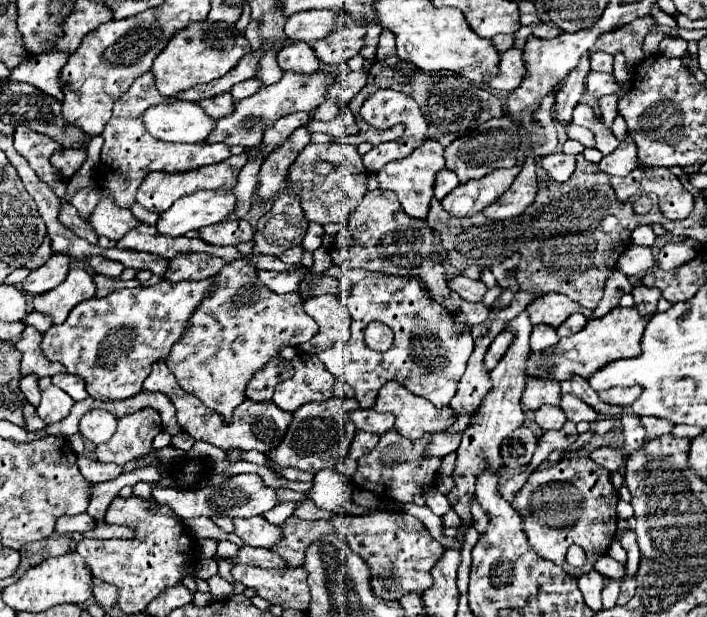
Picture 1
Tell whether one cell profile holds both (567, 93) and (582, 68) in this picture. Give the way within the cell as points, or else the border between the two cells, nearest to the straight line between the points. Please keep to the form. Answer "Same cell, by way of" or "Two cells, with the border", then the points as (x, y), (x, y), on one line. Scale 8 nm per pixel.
Same cell, by way of (574, 79)

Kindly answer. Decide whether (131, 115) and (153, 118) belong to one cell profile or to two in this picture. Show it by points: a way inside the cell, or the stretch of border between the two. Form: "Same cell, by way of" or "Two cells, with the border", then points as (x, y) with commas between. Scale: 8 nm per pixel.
Two cells, with the border (176, 99), (175, 101), (149, 106), (144, 111), (142, 121), (147, 132), (157, 138), (157, 140), (165, 142), (202, 143), (206, 141)

